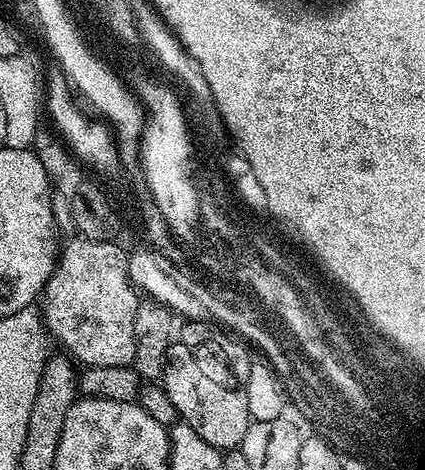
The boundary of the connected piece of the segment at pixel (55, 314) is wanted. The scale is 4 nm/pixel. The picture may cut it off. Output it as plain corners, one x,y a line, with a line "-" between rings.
81,237
71,238
71,243
61,248
58,261
54,264
54,272
49,281
46,282
44,300
46,299
46,311
44,307
44,322
51,340
63,343
65,354
79,364
86,367
129,367
136,357
136,309
140,302
140,291
130,281
129,265
127,263
127,252
122,252
114,241
103,241
100,239
83,239

